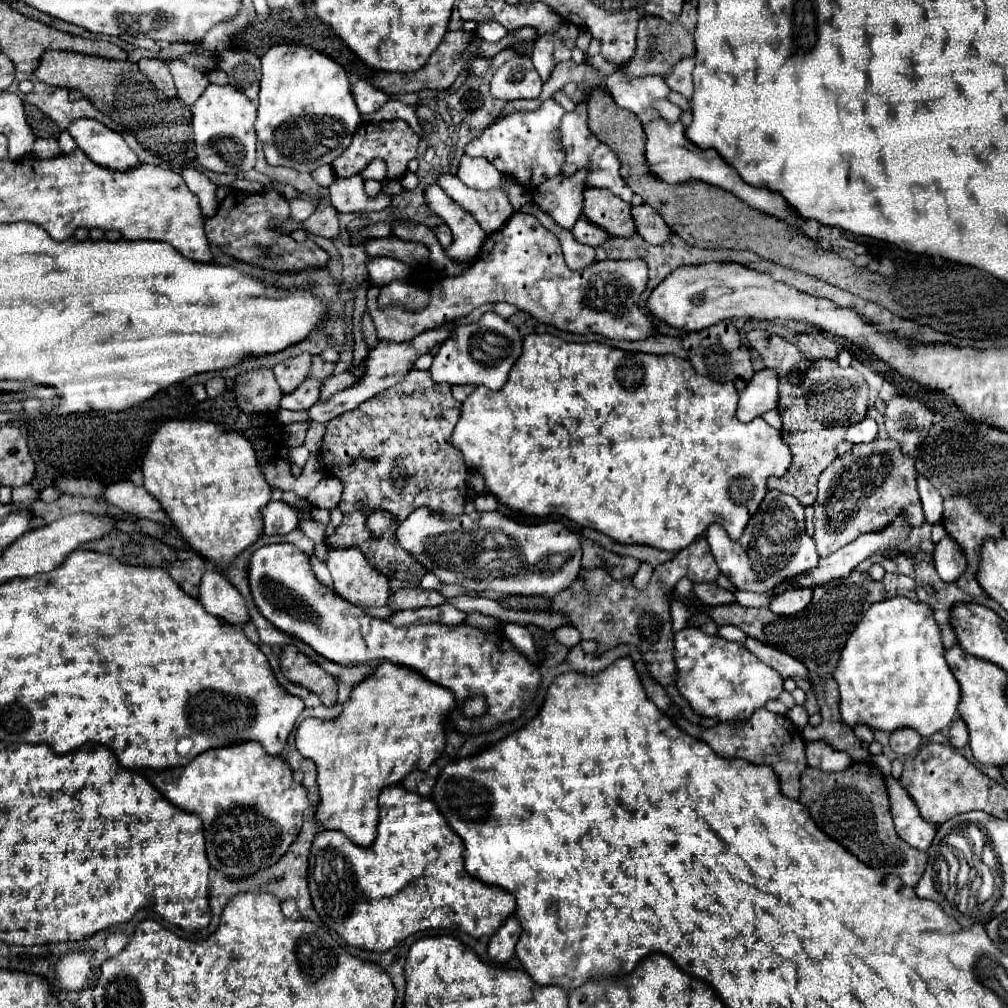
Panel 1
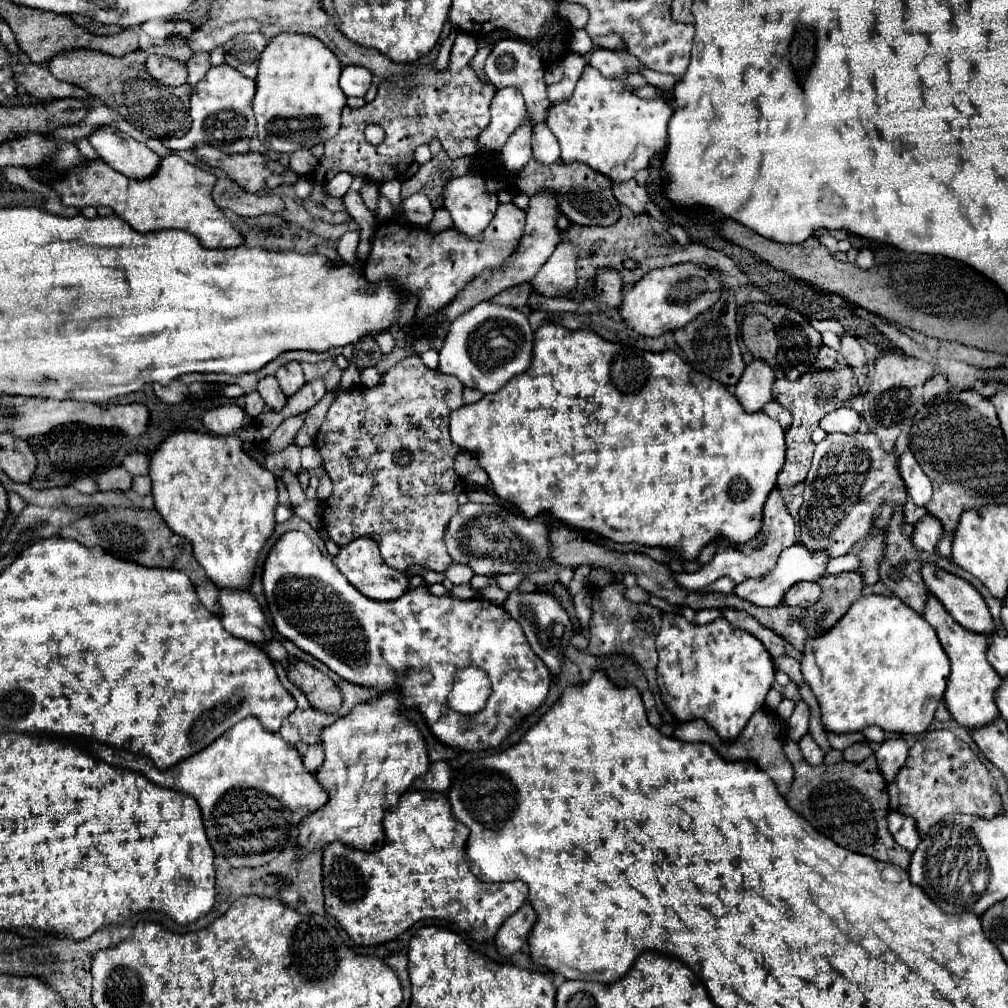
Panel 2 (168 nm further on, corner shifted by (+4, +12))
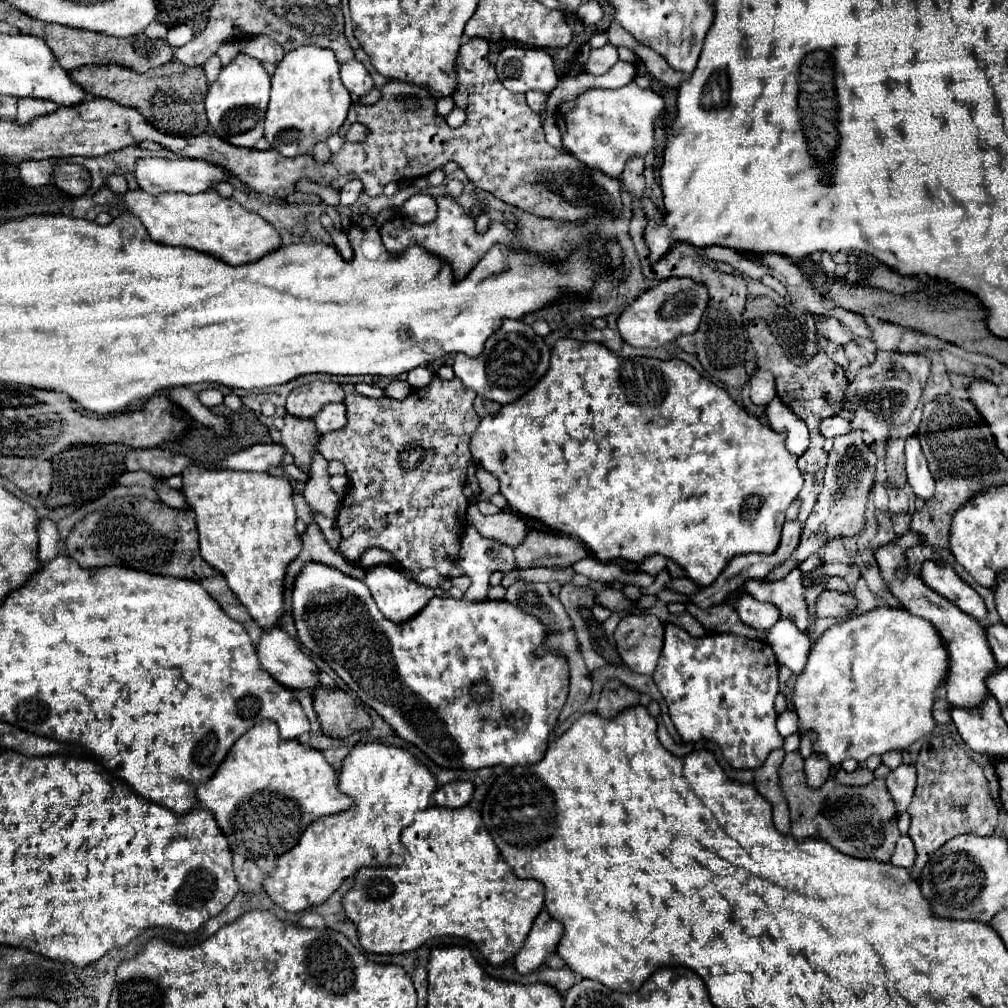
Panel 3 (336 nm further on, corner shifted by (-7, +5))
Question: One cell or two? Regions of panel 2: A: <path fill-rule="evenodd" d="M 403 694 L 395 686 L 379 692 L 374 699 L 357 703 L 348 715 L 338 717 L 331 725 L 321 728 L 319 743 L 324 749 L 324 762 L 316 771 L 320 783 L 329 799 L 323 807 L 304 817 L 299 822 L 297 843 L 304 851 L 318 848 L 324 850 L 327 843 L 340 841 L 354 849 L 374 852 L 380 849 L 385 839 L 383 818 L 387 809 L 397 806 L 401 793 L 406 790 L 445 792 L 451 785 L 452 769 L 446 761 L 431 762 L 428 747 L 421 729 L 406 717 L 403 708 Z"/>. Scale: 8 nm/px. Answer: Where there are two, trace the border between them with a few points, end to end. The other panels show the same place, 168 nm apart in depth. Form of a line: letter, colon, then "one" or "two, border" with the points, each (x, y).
A: two, border (431, 762), (427, 770), (411, 783), (410, 788)

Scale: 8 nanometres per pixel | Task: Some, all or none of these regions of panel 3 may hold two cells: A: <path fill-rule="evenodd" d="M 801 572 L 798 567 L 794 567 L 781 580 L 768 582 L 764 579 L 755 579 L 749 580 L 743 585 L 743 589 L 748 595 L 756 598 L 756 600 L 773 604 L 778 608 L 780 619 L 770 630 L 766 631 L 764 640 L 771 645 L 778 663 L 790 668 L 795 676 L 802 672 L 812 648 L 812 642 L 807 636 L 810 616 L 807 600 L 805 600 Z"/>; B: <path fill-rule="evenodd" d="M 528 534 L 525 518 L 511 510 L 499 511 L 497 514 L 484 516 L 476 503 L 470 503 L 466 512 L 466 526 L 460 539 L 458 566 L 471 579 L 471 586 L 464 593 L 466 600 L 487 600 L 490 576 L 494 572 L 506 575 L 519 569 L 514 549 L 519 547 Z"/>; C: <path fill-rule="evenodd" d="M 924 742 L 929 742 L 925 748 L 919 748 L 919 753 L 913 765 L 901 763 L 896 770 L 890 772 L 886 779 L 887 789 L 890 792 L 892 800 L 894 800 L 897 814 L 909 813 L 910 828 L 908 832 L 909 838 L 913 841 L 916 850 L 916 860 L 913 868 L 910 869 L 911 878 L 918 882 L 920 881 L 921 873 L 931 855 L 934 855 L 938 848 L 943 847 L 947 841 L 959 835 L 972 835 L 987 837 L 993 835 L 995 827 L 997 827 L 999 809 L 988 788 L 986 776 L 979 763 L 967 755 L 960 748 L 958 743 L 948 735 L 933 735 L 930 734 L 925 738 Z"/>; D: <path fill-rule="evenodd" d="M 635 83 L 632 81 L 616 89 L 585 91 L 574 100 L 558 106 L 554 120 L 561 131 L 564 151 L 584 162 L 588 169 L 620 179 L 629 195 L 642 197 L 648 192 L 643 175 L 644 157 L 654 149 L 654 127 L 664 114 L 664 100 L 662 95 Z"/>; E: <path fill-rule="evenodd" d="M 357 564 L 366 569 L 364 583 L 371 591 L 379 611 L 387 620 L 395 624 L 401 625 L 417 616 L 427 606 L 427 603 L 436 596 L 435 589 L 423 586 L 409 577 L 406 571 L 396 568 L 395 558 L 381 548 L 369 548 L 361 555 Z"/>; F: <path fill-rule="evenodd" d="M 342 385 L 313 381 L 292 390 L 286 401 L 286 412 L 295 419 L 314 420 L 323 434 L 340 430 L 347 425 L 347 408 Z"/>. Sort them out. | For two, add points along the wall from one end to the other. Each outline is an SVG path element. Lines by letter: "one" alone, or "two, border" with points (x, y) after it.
A: two, border (780, 619), (787, 618), (801, 632), (807, 634)
B: two, border (466, 523), (471, 523), (482, 535), (501, 540), (514, 548)
C: two, border (913, 764), (916, 778), (915, 789), (906, 811)
D: two, border (643, 157), (633, 154), (624, 163), (620, 178)
E: two, border (394, 567), (384, 562), (374, 564), (366, 569)
F: two, border (343, 403), (327, 403), (314, 419)

